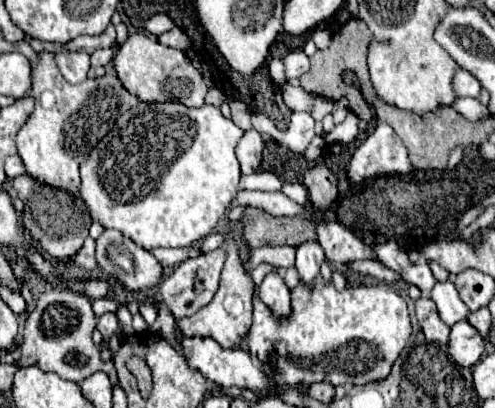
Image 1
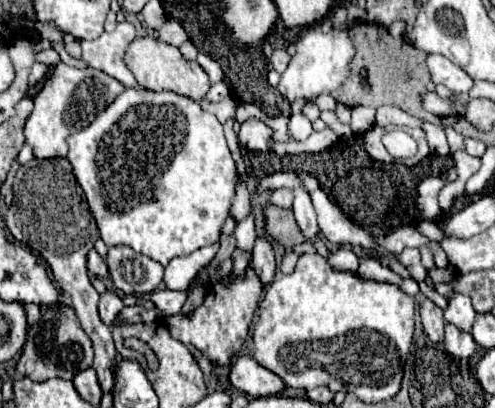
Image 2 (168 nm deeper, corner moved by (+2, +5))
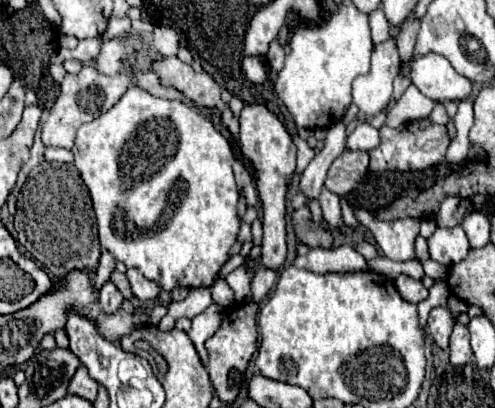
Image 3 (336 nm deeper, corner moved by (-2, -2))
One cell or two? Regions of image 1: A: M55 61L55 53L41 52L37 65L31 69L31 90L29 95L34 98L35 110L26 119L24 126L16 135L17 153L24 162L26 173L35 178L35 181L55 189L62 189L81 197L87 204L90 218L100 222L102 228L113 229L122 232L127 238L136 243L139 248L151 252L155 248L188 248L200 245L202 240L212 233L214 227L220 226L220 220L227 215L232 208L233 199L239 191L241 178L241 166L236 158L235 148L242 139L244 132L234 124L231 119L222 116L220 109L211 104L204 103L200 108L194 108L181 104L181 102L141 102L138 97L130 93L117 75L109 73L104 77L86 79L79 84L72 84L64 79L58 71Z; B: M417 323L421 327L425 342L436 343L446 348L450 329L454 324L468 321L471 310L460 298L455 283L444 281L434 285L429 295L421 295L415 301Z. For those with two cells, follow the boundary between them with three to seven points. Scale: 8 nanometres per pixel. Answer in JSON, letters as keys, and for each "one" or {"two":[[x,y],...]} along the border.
{"A":{"two":[[139,101],[116,119],[113,126],[88,152],[85,159],[78,166],[79,195]]},"B":{"two":[[428,295],[435,304],[439,317],[450,327]]}}

